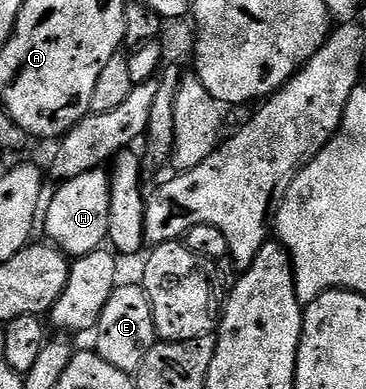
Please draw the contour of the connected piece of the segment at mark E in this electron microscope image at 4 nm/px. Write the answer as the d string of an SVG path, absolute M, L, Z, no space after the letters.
M133 283L119 285L111 293L111 301L103 305L103 313L99 317L92 336L92 346L99 357L107 361L107 365L115 365L115 369L136 373L143 365L143 357L158 342L155 329L155 317L151 313L151 301L147 297L144 286Z

